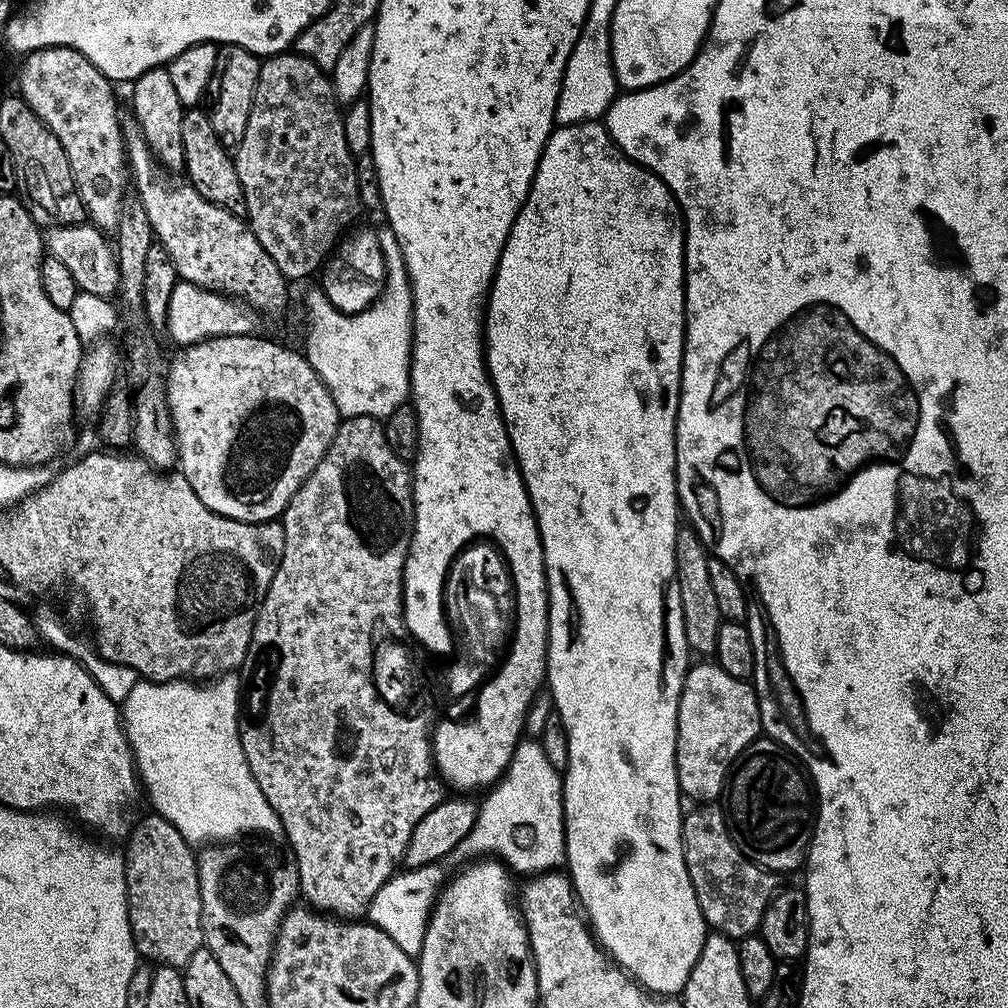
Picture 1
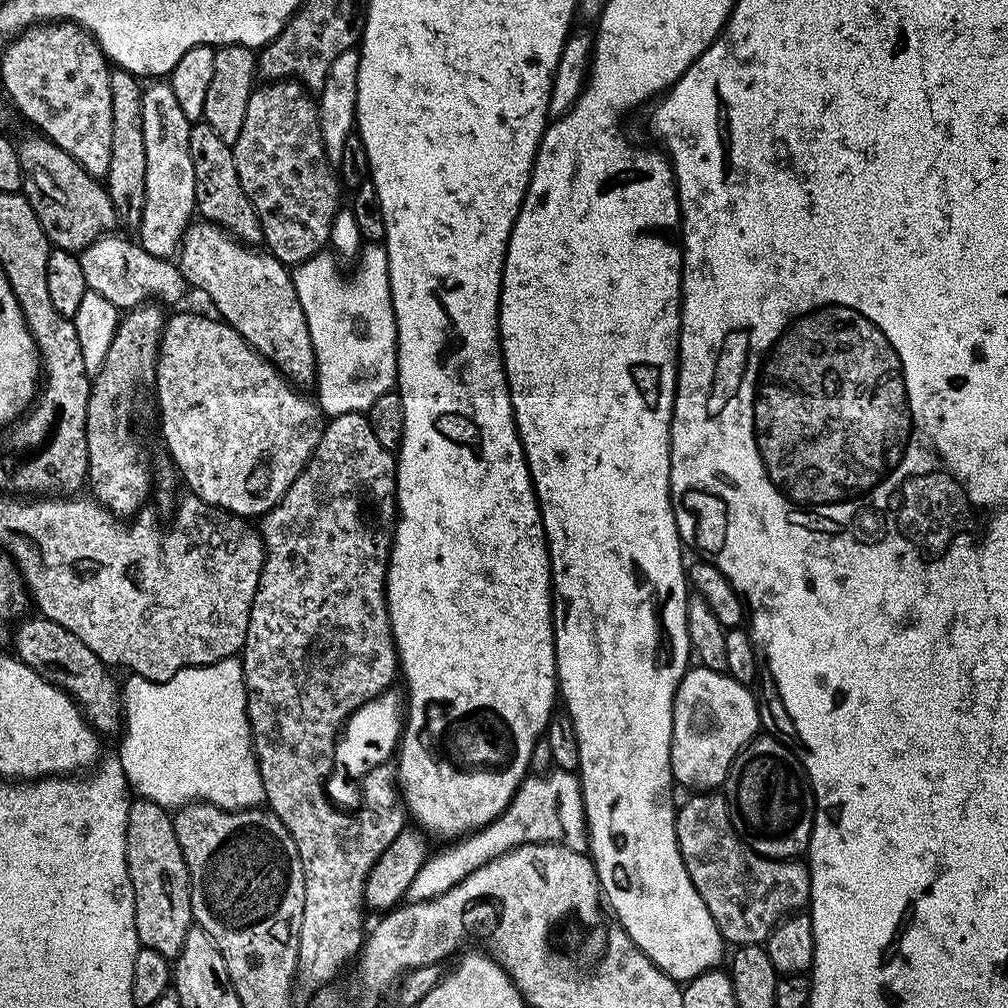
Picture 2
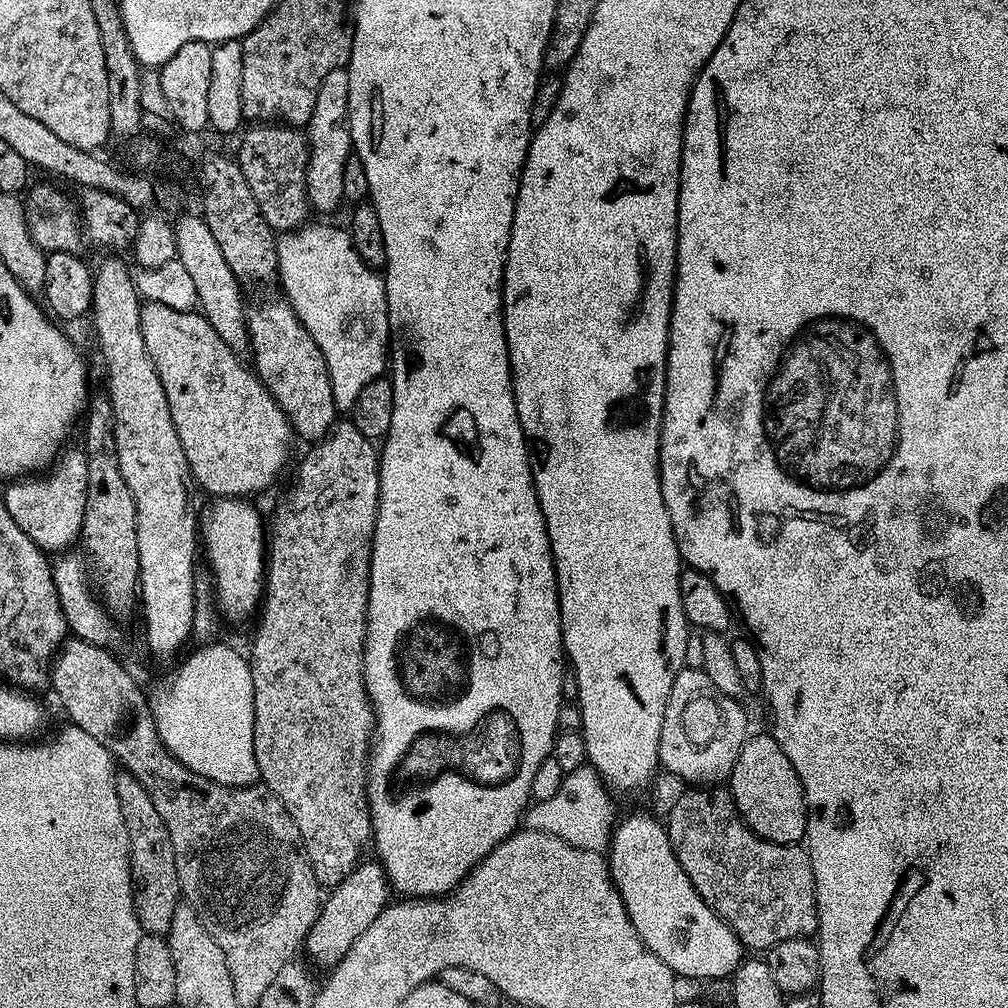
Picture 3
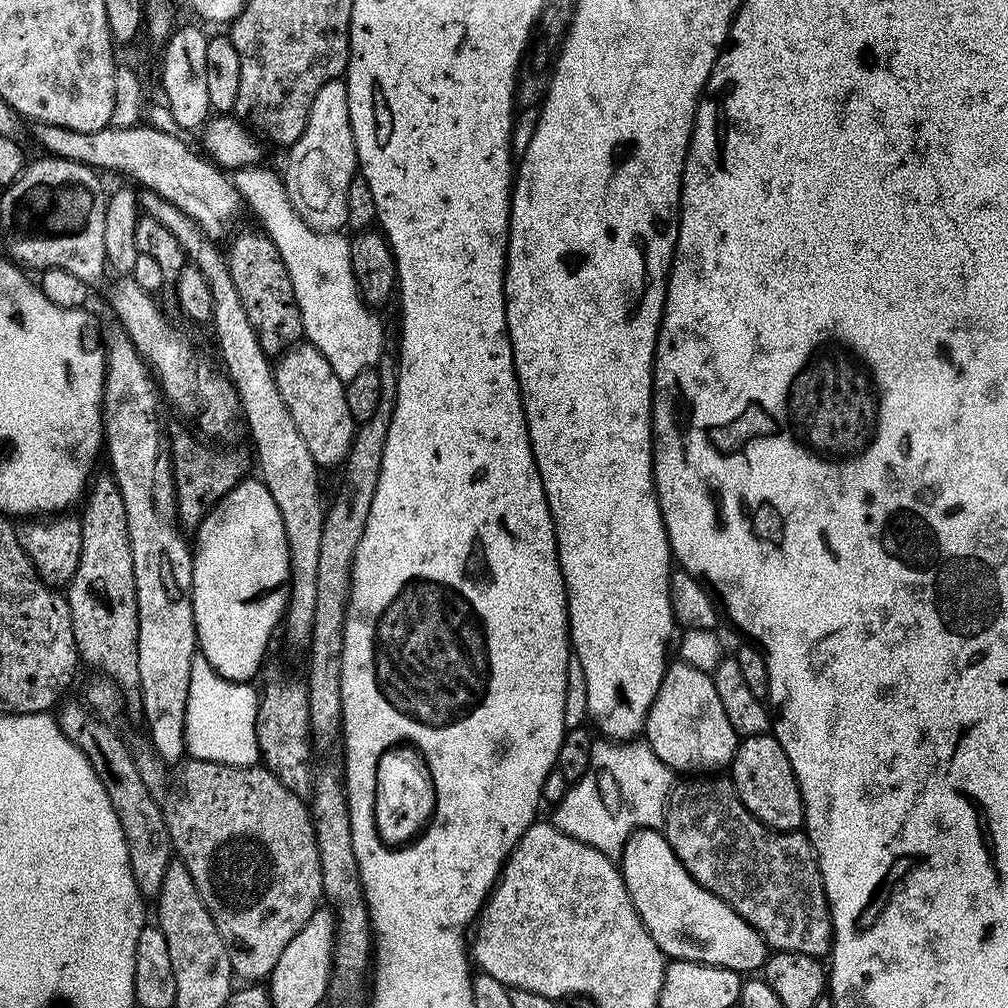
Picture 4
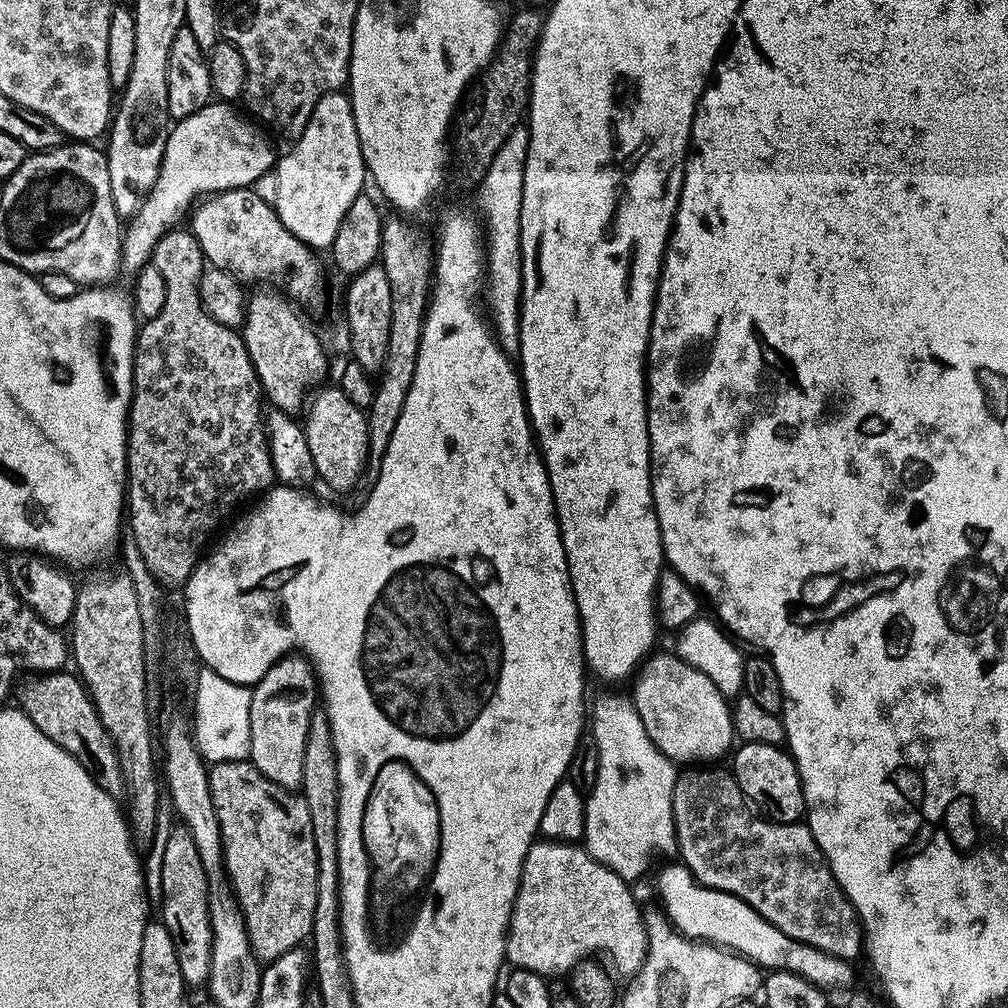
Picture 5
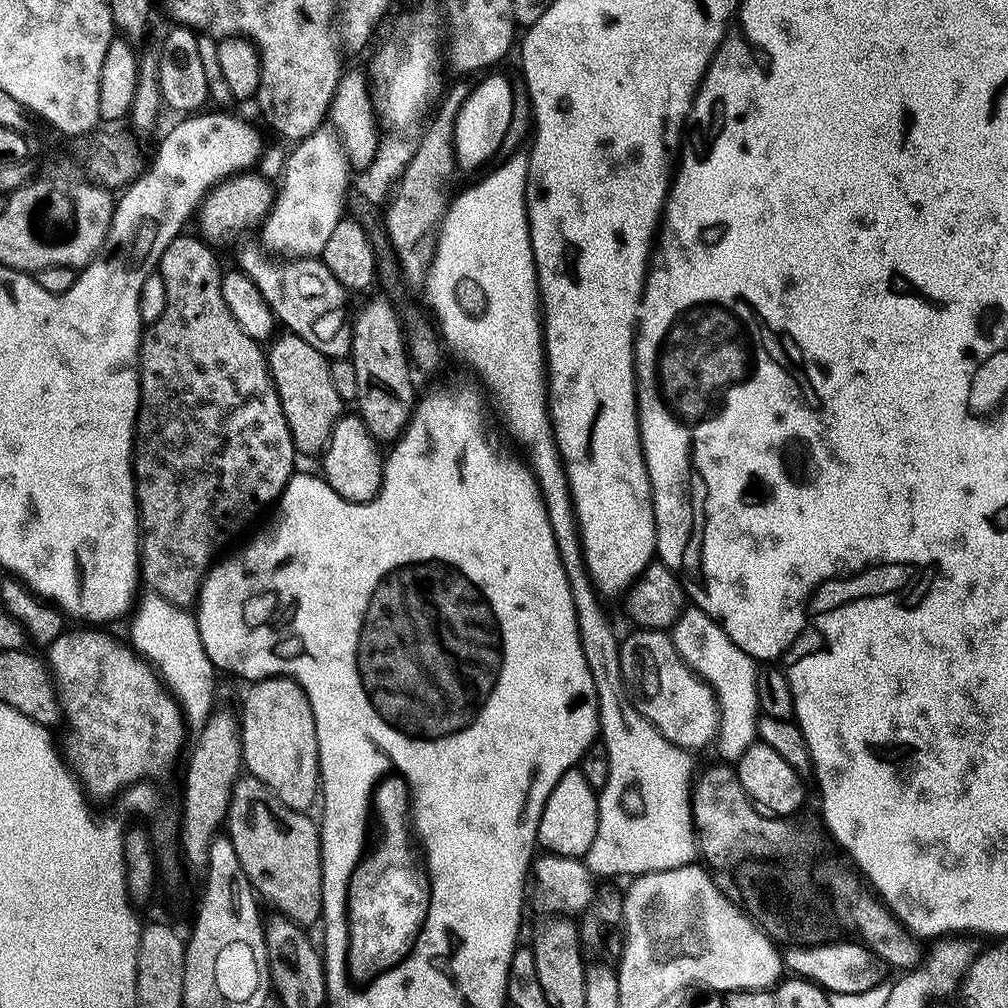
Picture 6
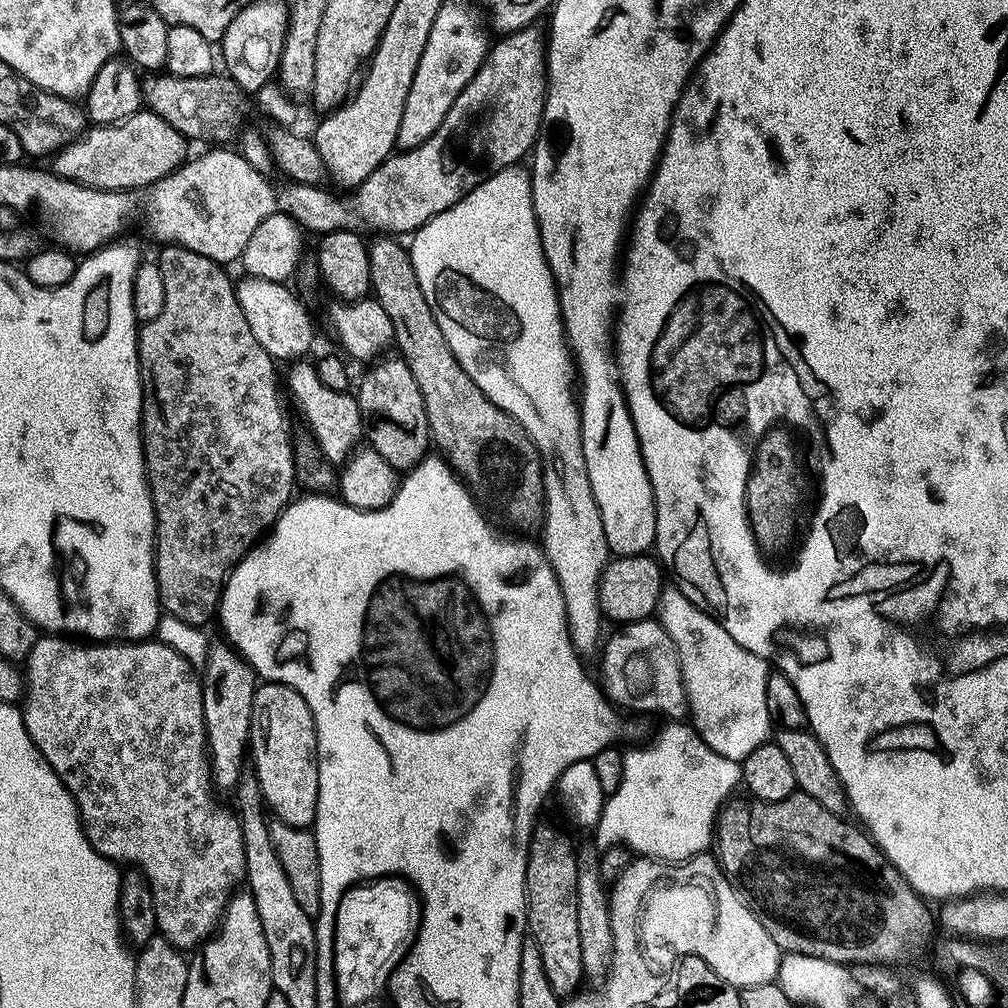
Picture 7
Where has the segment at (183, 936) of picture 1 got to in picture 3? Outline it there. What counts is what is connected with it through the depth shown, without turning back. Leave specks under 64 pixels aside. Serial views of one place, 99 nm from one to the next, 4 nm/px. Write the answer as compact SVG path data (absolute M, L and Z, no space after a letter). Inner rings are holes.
M124 770L116 777L118 802L122 806L122 822L126 822L128 861L132 871L132 897L141 933L167 937L170 922L174 922L174 910L182 903L178 882L178 862L174 862L174 846L170 842L170 830L154 806L154 798L148 787L138 777Z

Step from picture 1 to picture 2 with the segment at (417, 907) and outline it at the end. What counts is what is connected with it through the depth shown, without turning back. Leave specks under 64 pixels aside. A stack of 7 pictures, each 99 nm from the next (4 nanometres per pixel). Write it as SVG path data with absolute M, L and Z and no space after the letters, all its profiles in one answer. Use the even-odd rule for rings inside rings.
M552 770L547 774L529 774L497 820L453 843L456 844L453 848L425 860L414 882L410 882L407 899L412 902L431 900L437 893L458 886L458 882L478 870L478 866L523 844L559 844L561 841L576 852L584 852L588 847L588 821L584 819L584 799L580 797L577 773Z

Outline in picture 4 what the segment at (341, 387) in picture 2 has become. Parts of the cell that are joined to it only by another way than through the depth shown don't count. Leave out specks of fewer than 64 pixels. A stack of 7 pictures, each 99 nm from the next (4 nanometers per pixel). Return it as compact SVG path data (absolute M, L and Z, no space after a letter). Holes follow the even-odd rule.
M260 167L233 171L230 176L232 184L243 203L252 207L253 214L260 219L259 227L272 239L278 254L282 254L282 262L286 262L307 343L314 345L326 362L334 366L334 374L338 374L340 380L349 382L374 364L372 316L360 312L362 301L350 266L349 237L344 237L339 231L312 229L292 205L281 177Z

